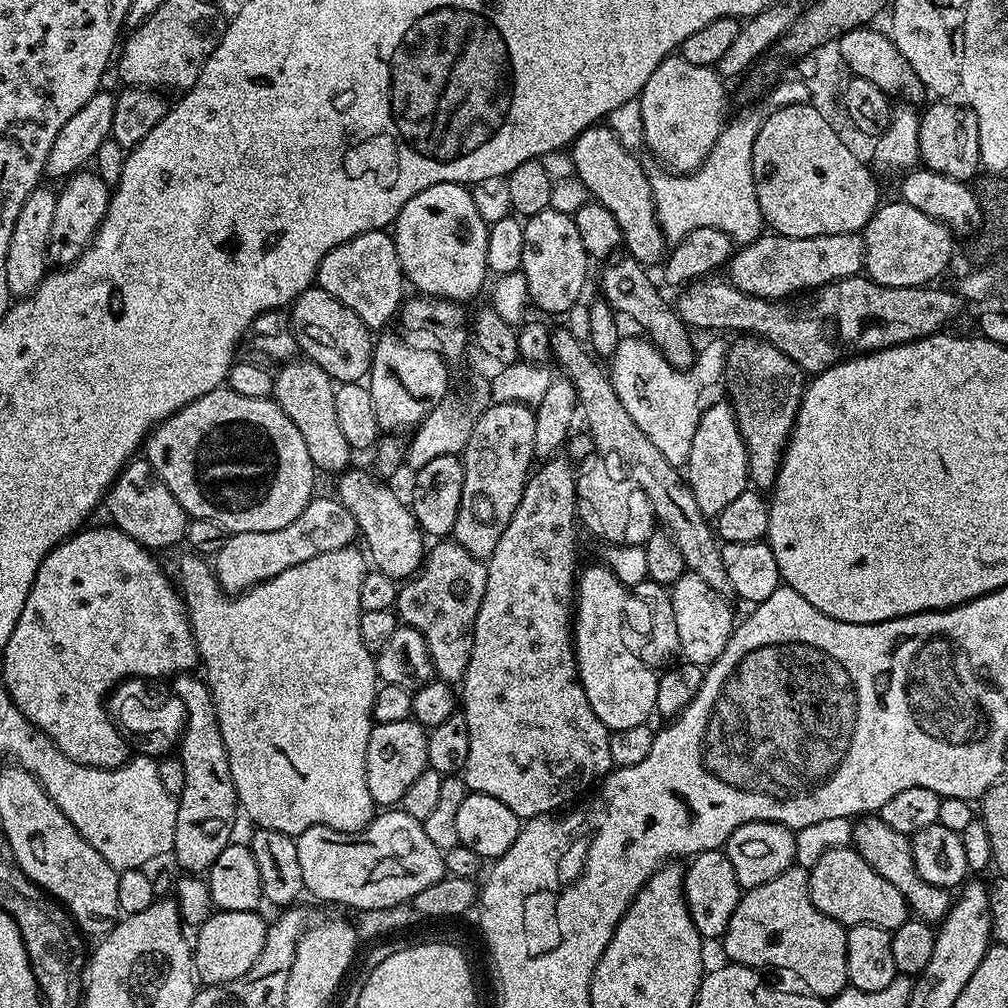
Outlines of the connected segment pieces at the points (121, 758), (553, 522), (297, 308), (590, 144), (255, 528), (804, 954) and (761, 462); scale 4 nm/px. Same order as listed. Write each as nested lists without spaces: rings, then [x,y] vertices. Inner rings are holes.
[[[85,527],[76,535],[69,536],[67,540],[57,544],[52,553],[38,566],[38,574],[34,578],[32,589],[26,598],[26,606],[22,606],[22,614],[18,614],[18,622],[10,634],[10,642],[6,642],[6,650],[2,653],[2,660],[4,660],[2,687],[10,694],[14,706],[18,706],[18,710],[22,710],[22,714],[26,714],[28,721],[34,726],[38,726],[38,730],[42,730],[42,734],[46,734],[50,738],[50,742],[54,742],[54,746],[58,746],[58,750],[62,750],[62,754],[66,754],[66,758],[91,768],[119,768],[130,758],[130,744],[125,733],[117,727],[110,715],[110,708],[106,703],[109,699],[108,691],[111,688],[115,689],[124,680],[133,678],[143,678],[147,681],[146,679],[156,680],[159,676],[175,678],[181,674],[191,673],[195,669],[192,667],[197,667],[200,652],[196,648],[196,639],[192,633],[188,605],[184,603],[184,598],[180,594],[179,587],[174,583],[173,577],[171,580],[164,573],[163,566],[152,557],[155,555],[118,527],[92,527]]]
[[[557,454],[545,459],[544,464],[529,475],[526,486],[522,490],[522,498],[518,502],[518,510],[510,518],[506,530],[502,530],[502,538],[498,538],[498,546],[494,546],[494,554],[489,556],[488,577],[486,578],[486,594],[482,598],[482,606],[478,610],[478,618],[474,622],[474,642],[470,650],[470,666],[466,666],[466,674],[462,681],[462,715],[466,718],[466,730],[470,730],[470,754],[466,754],[463,778],[469,792],[490,794],[490,798],[498,798],[509,810],[519,816],[521,821],[533,820],[536,816],[551,813],[559,804],[571,805],[576,795],[583,788],[591,789],[593,785],[604,779],[612,771],[614,765],[610,758],[610,738],[608,727],[600,721],[598,714],[590,710],[590,702],[586,702],[586,690],[582,690],[580,675],[576,669],[576,650],[574,647],[574,589],[578,584],[578,567],[576,568],[576,474],[570,461],[564,454]]]
[[[319,286],[307,288],[301,296],[292,301],[292,324],[290,330],[296,339],[296,347],[313,364],[326,370],[328,377],[341,385],[363,381],[372,366],[374,332],[364,324],[362,318],[332,297]]]
[[[604,124],[592,125],[576,136],[570,151],[577,179],[587,186],[589,195],[597,203],[606,206],[617,219],[627,253],[645,266],[653,266],[657,261],[658,264],[665,257],[666,241],[656,223],[649,173],[642,168],[636,154],[624,148],[617,136]]]
[[[227,386],[215,388],[210,394],[190,402],[182,410],[178,410],[170,418],[166,418],[157,428],[152,429],[146,441],[146,452],[147,448],[148,464],[160,477],[160,481],[168,487],[170,494],[174,494],[174,498],[178,498],[178,502],[184,507],[184,511],[188,513],[189,517],[218,522],[218,526],[222,526],[225,533],[228,534],[282,530],[286,526],[290,526],[290,522],[294,522],[294,518],[298,518],[298,514],[302,514],[302,510],[306,510],[306,506],[314,498],[315,492],[312,491],[316,488],[318,470],[312,464],[310,454],[306,450],[306,441],[302,439],[298,426],[294,426],[294,422],[290,422],[290,418],[272,398],[242,398],[242,394],[234,394],[234,390],[230,390]]]
[[[793,866],[778,874],[778,878],[770,878],[770,882],[762,882],[762,886],[747,889],[734,910],[734,918],[730,918],[730,926],[724,932],[722,943],[731,963],[744,964],[747,968],[757,970],[785,968],[805,984],[801,985],[811,995],[831,998],[849,987],[846,974],[846,928],[814,906],[808,889],[808,874],[809,869]]]
[[[754,336],[739,337],[732,346],[729,345],[725,353],[724,383],[730,394],[729,403],[735,414],[736,425],[742,434],[748,454],[749,479],[759,489],[771,489],[776,482],[780,464],[783,460],[783,451],[787,447],[788,437],[796,422],[797,410],[801,404],[806,387],[806,376],[803,369],[790,358],[786,358],[781,351],[772,344]]]

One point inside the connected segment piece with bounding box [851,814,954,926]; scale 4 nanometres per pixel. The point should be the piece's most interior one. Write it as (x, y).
(887, 851)

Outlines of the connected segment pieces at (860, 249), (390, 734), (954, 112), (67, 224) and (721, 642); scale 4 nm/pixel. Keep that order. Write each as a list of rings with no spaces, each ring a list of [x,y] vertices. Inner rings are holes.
[[[859,232],[850,234],[822,234],[814,238],[790,238],[775,234],[761,234],[748,244],[737,247],[726,264],[727,279],[738,290],[748,296],[757,296],[763,300],[783,301],[783,296],[792,296],[795,292],[804,292],[823,288],[842,278],[859,276],[864,272],[864,237]]]
[[[409,718],[402,722],[376,724],[366,746],[366,786],[376,806],[399,805],[402,794],[428,767],[428,732]]]
[[[932,102],[919,113],[918,150],[920,164],[925,168],[965,182],[981,171],[982,161],[978,146],[978,118],[963,104]],[[928,108],[928,109],[927,109]],[[980,168],[980,169],[979,169]]]
[[[92,170],[74,172],[59,185],[54,206],[54,223],[50,226],[48,245],[48,258],[53,265],[73,264],[84,253],[84,249],[92,243],[105,214],[108,213],[109,199],[110,185],[102,182],[102,178]]]
[[[685,571],[684,576],[670,586],[670,591],[674,606],[674,622],[678,622],[678,642],[683,659],[689,664],[713,664],[718,654],[726,650],[728,639],[734,631],[729,599],[718,594],[718,590],[714,590],[714,586],[710,586],[703,578],[698,578],[698,574],[689,571]]]

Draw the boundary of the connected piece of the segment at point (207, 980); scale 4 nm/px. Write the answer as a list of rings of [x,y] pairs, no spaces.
[[[216,910],[201,928],[195,929],[192,963],[201,985],[234,982],[234,978],[242,978],[242,974],[246,974],[246,970],[250,970],[250,966],[258,962],[258,954],[262,954],[262,946],[266,946],[268,933],[268,924],[260,915],[259,911],[222,912]]]

